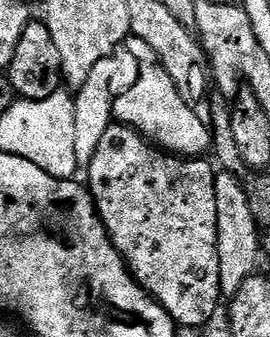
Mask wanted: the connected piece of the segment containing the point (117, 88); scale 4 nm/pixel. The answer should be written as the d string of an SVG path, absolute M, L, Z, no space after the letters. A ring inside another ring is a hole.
M117 49L110 52L94 69L90 69L90 77L75 92L74 95L74 153L78 156L81 165L86 165L94 157L98 150L98 144L106 134L106 129L111 127L114 120L112 117L112 102L120 95L125 95L138 81L138 61L134 53L127 49Z

